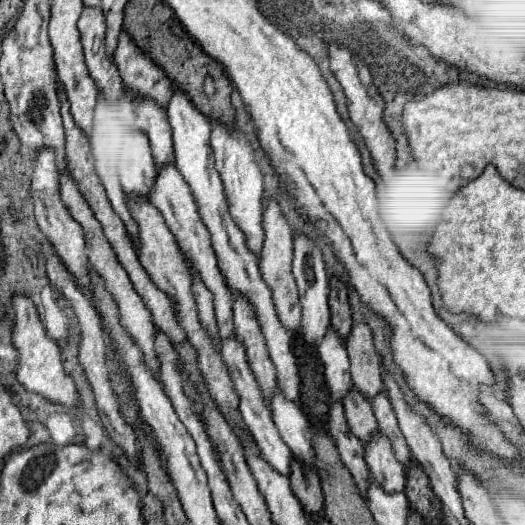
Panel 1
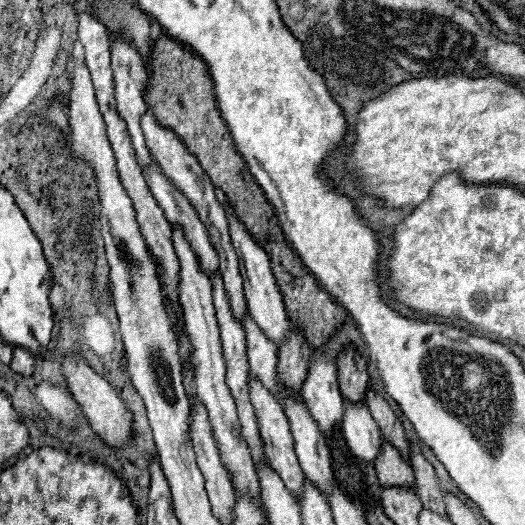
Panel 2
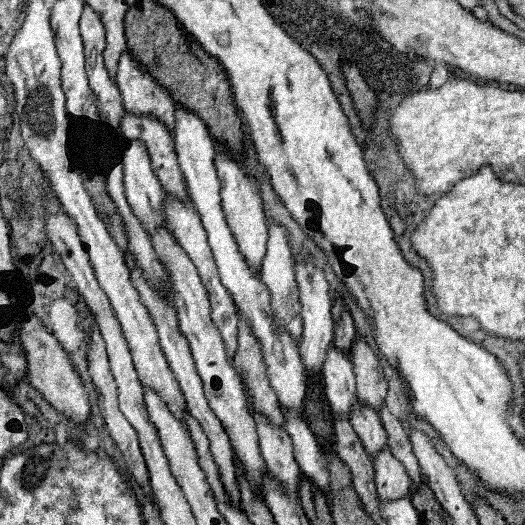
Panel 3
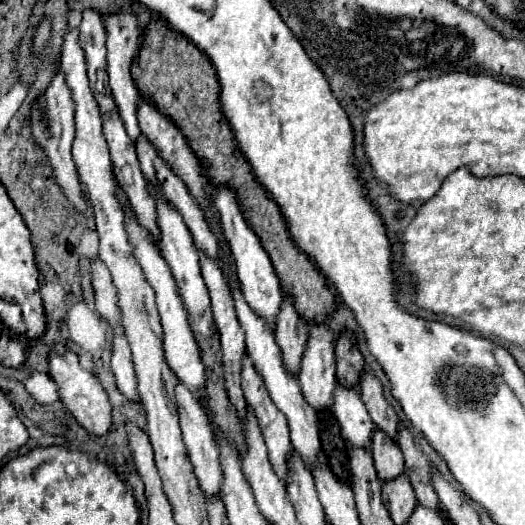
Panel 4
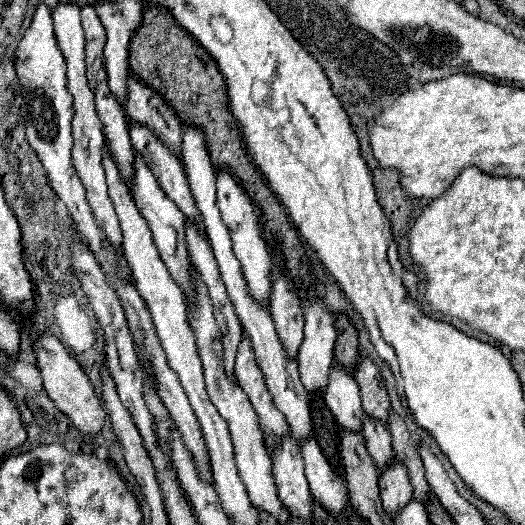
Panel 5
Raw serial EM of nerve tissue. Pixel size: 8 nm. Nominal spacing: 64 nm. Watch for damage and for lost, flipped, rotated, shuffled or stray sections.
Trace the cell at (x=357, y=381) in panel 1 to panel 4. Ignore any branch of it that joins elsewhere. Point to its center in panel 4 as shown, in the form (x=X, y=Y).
(x=382, y=414)

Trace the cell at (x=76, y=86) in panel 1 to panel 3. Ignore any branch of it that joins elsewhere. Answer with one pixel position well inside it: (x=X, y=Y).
(x=82, y=103)

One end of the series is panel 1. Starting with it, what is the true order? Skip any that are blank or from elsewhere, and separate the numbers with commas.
1, 3, 5, 4, 2

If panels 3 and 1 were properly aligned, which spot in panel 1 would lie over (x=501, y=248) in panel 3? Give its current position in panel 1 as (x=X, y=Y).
(x=501, y=248)

